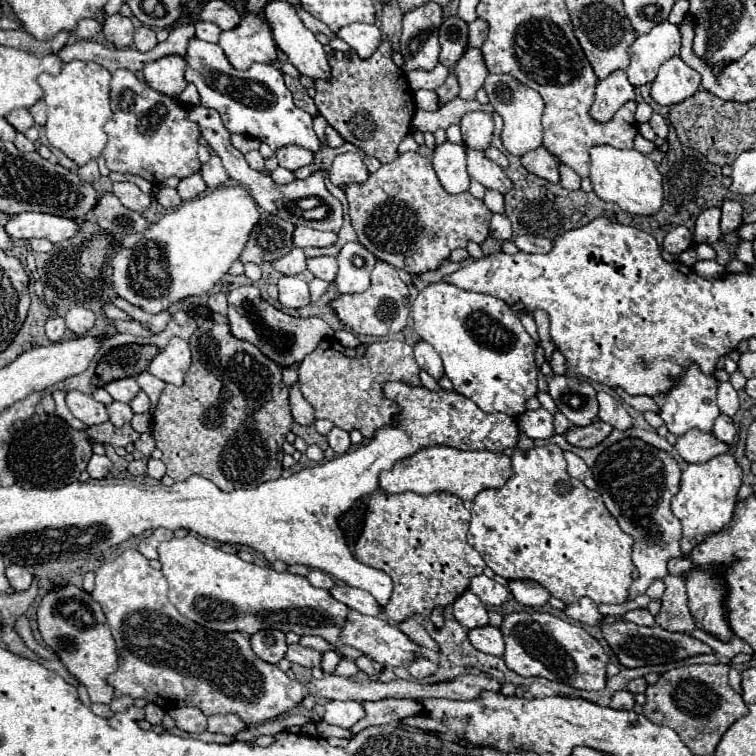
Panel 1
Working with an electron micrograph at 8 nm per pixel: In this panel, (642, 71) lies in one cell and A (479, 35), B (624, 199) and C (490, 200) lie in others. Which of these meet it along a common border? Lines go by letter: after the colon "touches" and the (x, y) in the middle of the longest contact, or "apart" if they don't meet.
A: apart
B: apart
C: apart

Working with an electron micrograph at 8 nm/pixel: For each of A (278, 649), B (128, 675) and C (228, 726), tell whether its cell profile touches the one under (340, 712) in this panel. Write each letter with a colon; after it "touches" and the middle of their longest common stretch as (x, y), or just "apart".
A: apart
B: touches (343, 700)
C: apart

